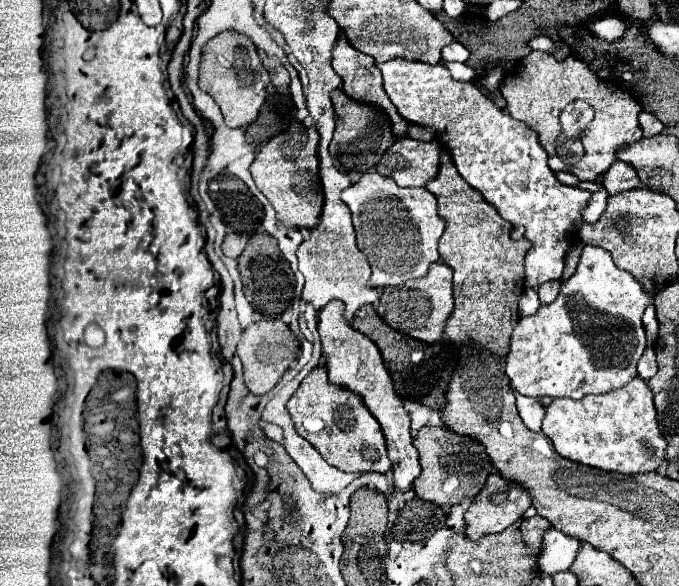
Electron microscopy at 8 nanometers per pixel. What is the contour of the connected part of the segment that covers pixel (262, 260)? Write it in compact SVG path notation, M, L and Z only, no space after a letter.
M253 234L247 242L247 248L237 258L237 262L239 262L239 272L245 284L249 284L249 288L243 288L243 292L257 312L261 312L265 318L273 318L283 314L291 306L293 292L295 292L295 276L287 260L281 256L281 250L273 236Z

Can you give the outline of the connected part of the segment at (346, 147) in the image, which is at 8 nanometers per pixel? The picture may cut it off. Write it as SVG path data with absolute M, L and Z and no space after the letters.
M341 88L331 94L335 108L335 134L329 144L333 164L339 172L369 172L383 158L383 152L395 142L389 118L373 106L351 100Z

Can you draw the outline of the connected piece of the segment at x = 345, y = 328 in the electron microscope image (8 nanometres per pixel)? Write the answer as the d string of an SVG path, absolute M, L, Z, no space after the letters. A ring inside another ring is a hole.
M333 300L329 302L321 312L317 320L317 330L321 336L321 352L325 358L325 368L331 384L343 386L363 398L363 404L369 408L369 412L377 418L381 424L385 442L387 442L387 456L393 462L393 480L397 490L411 490L413 480L419 476L421 466L419 466L419 456L415 446L411 444L411 434L409 434L409 412L405 410L401 398L393 390L393 382L389 378L389 372L383 364L381 352L371 344L367 336L361 332L353 330L349 322L343 318L343 302ZM389 384L391 384L391 394L389 394Z

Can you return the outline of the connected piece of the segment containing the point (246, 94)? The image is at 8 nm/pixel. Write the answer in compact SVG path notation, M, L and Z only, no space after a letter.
M221 32L203 46L203 60L199 64L199 88L219 104L225 124L229 128L243 128L251 124L265 102L269 74L261 64L257 48L239 32Z

